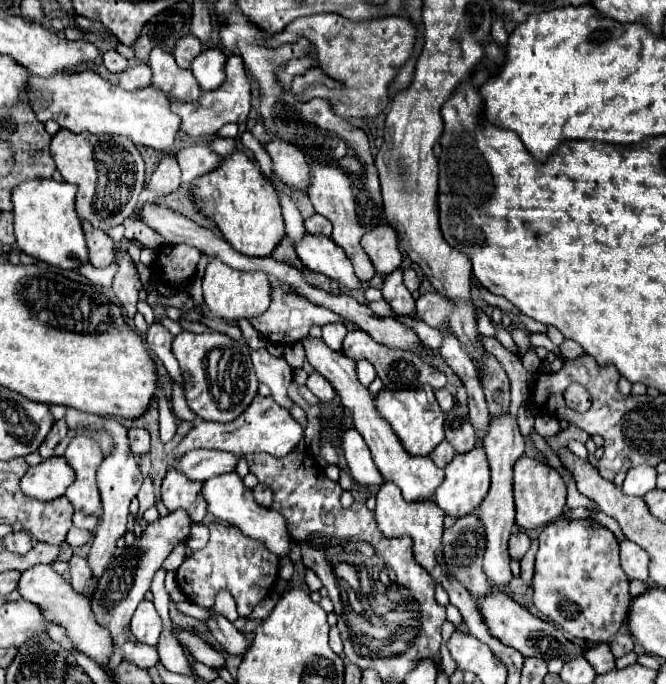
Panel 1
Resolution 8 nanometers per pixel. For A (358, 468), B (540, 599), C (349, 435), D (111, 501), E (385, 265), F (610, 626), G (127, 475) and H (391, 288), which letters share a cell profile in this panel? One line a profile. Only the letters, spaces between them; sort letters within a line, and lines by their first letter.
A C
B F
D G
E
H

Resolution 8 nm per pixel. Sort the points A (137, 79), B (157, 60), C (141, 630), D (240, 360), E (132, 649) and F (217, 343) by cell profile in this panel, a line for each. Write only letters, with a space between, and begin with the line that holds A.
A
B
C
D F
E

